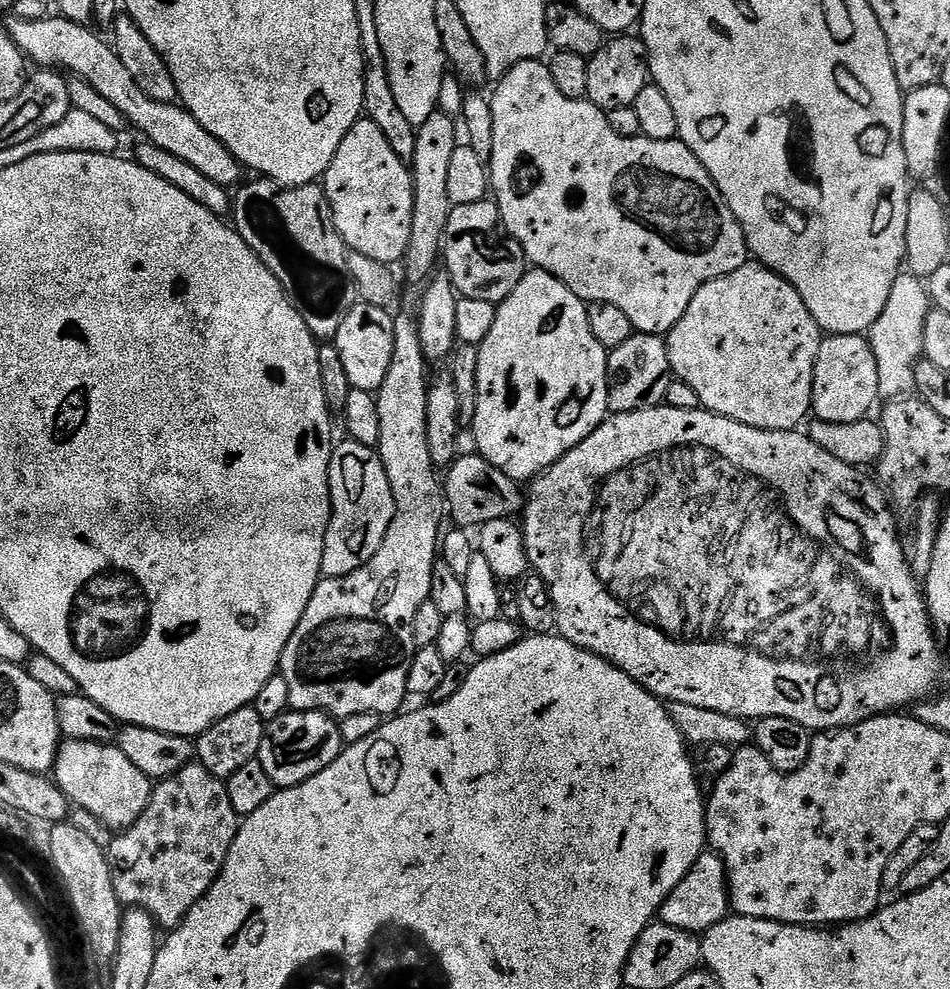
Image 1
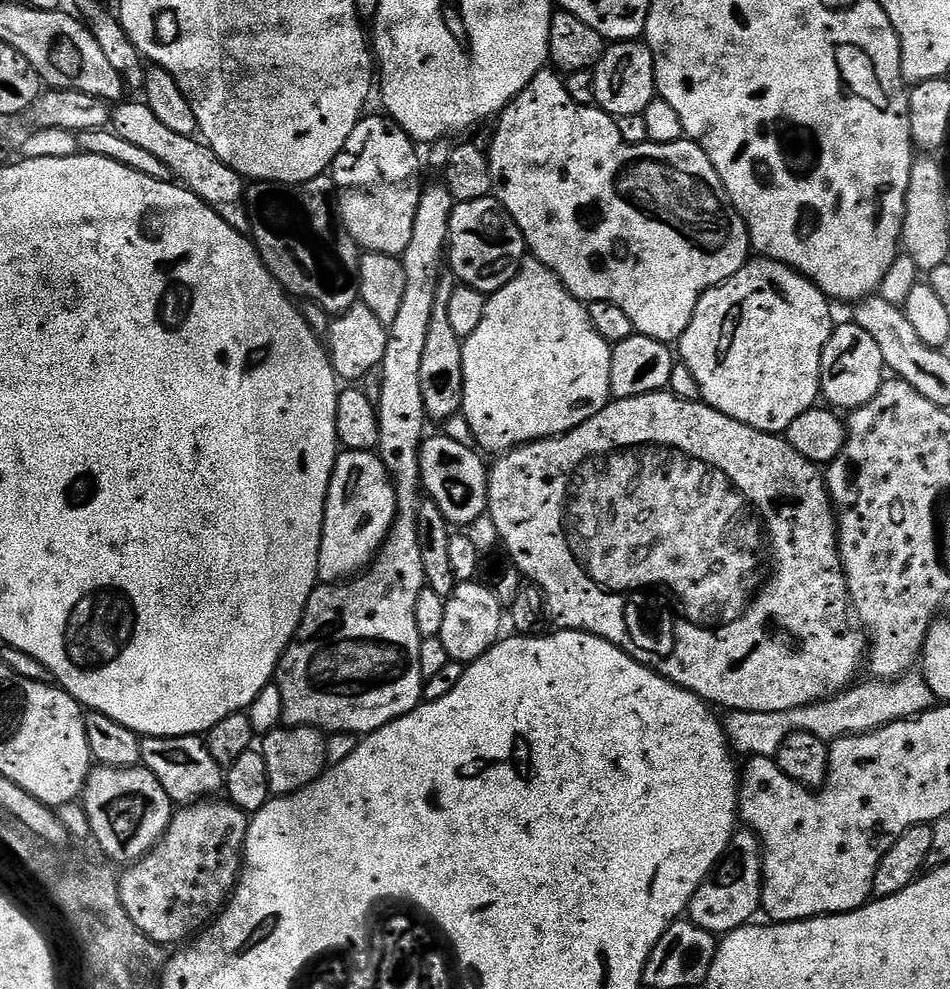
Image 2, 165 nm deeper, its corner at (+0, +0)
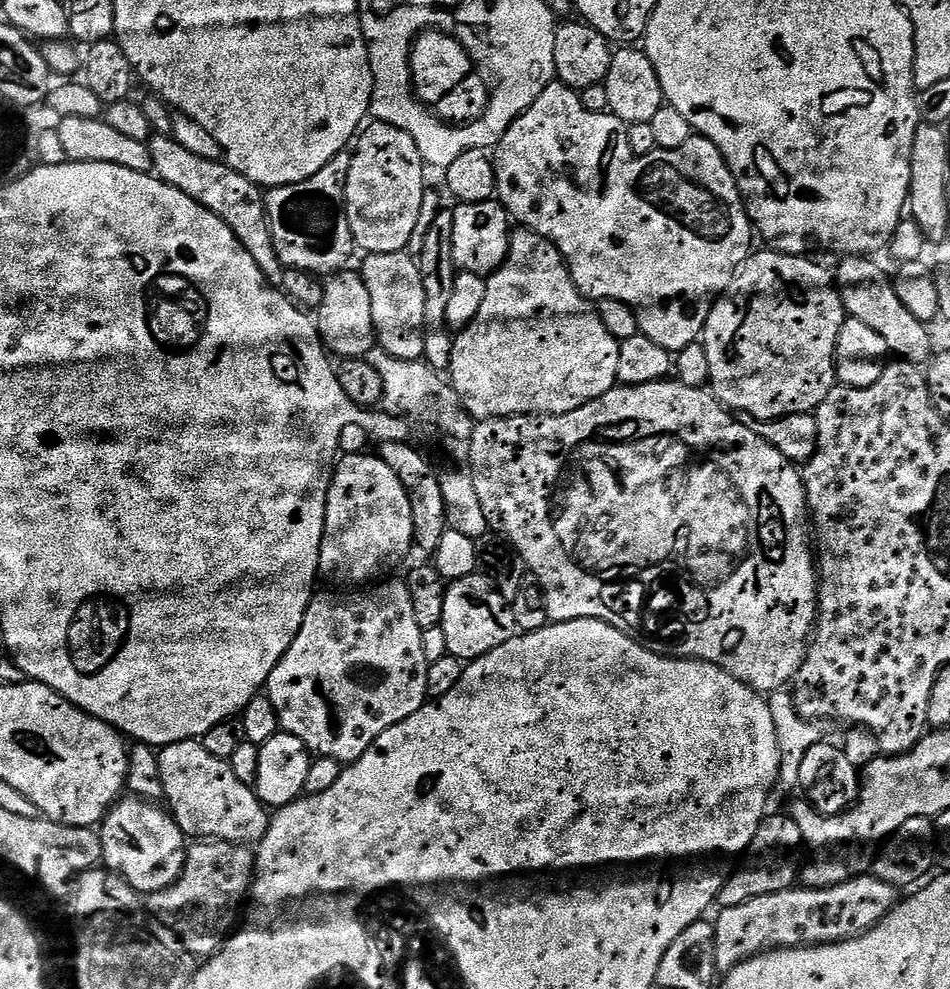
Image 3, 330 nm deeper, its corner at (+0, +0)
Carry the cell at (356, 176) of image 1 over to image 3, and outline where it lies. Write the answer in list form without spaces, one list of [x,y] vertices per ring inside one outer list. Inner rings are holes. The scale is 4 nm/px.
[[[379,122],[369,123],[359,133],[352,152],[350,174],[344,183],[344,209],[352,239],[361,253],[394,254],[408,248],[416,227],[417,232],[421,227],[424,172],[424,159],[418,154],[418,146],[414,146],[410,134]]]

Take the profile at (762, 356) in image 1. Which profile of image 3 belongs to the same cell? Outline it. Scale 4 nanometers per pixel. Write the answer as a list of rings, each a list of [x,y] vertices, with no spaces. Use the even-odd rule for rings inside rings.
[[[756,250],[749,255],[744,265],[736,271],[736,276],[730,282],[730,286],[715,297],[714,303],[706,313],[702,343],[706,350],[706,359],[710,362],[710,378],[708,379],[710,391],[725,408],[736,414],[741,412],[750,414],[753,420],[777,420],[790,414],[815,413],[816,407],[822,402],[822,398],[826,398],[826,394],[830,394],[830,390],[837,387],[838,384],[836,378],[836,343],[846,319],[844,303],[836,288],[833,273],[829,269],[827,272],[822,265],[808,260],[812,258],[807,255],[791,256],[775,250],[763,251]]]

